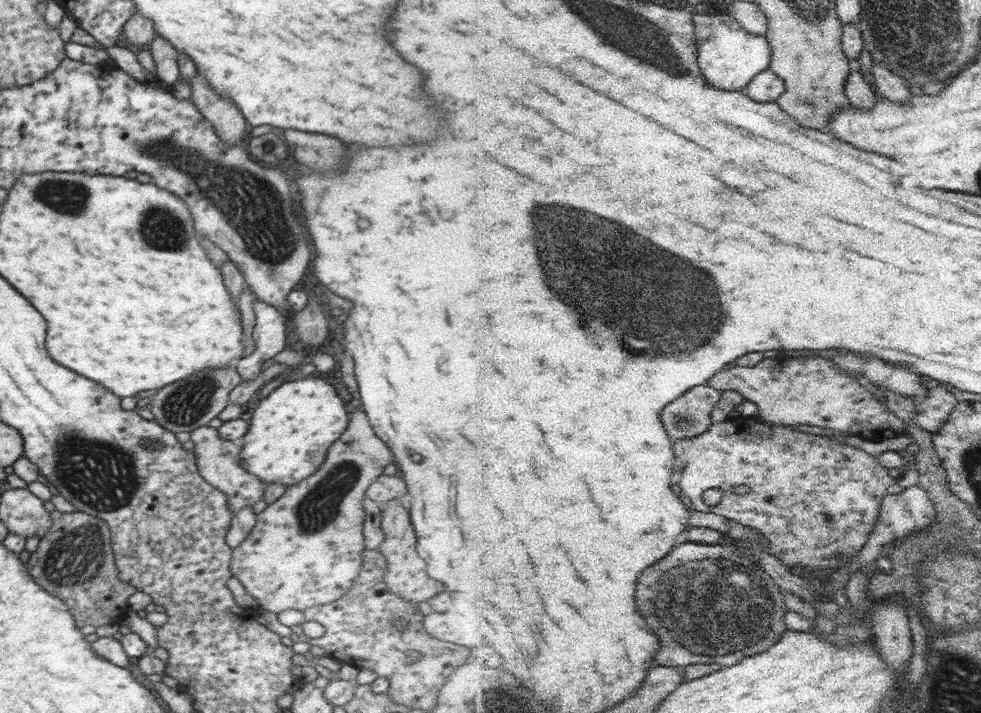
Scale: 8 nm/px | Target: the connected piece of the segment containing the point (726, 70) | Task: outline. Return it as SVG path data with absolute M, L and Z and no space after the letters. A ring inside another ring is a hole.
M698 12L695 14L695 23L697 24L698 46L701 53L699 60L708 80L710 80L710 84L724 90L745 91L758 75L771 68L774 47L771 45L770 39L767 35L757 35L746 30L741 20L738 20L738 17L734 16L732 12L721 15Z

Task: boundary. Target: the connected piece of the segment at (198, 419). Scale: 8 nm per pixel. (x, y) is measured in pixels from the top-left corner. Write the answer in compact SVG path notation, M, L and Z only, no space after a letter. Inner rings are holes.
M231 365L224 368L216 368L216 370L204 370L204 372L196 372L180 382L174 382L174 384L168 384L164 386L162 390L155 390L152 394L156 396L146 395L144 400L150 403L150 412L154 414L155 421L161 424L166 430L170 432L192 432L197 428L206 426L210 420L216 418L229 402L230 391L241 383L243 378L235 371L235 365Z

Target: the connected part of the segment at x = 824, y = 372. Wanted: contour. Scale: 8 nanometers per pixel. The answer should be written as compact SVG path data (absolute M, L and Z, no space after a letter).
M765 358L758 366L736 365L721 370L708 385L723 391L738 391L759 407L762 419L778 424L814 424L880 441L898 438L909 430L905 420L889 407L888 401L882 402L872 390L860 384L858 378L843 368L836 368L834 360L826 358Z

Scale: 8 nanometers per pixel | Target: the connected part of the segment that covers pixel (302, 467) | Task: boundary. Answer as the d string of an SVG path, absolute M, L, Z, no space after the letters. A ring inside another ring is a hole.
M304 378L282 383L274 392L270 392L260 406L254 410L249 429L244 435L244 446L240 451L240 464L262 483L280 483L293 485L310 474L314 474L326 458L328 448L345 433L349 423L349 407L344 408L342 398L336 394L334 386L322 378Z

